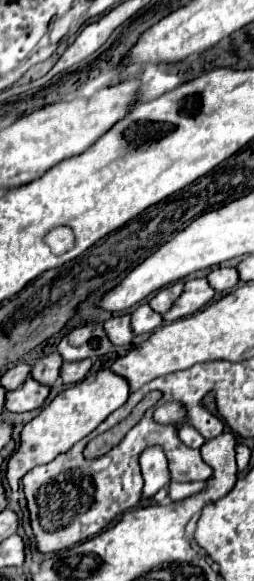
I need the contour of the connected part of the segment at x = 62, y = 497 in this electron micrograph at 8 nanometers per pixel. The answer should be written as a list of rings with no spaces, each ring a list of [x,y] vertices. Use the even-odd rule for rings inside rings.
[[[148,409],[144,413],[144,417],[140,419],[138,425],[134,425],[126,437],[112,449],[106,453],[106,457],[98,457],[98,459],[86,459],[82,455],[86,443],[90,441],[88,437],[84,437],[82,441],[78,441],[70,451],[58,455],[54,461],[40,465],[32,471],[28,471],[22,477],[22,489],[24,489],[24,497],[28,501],[28,511],[30,511],[30,527],[32,533],[36,537],[36,549],[40,553],[54,553],[60,549],[68,549],[72,545],[78,545],[90,537],[96,537],[98,533],[102,533],[120,513],[124,513],[126,509],[132,509],[138,505],[140,501],[140,491],[144,485],[142,479],[142,471],[140,471],[140,453],[148,447],[160,445],[168,457],[168,467],[170,467],[170,481],[206,481],[212,475],[212,467],[202,459],[200,451],[186,447],[180,439],[178,439],[178,427],[176,425],[162,425],[156,423],[152,417],[154,409]]]

